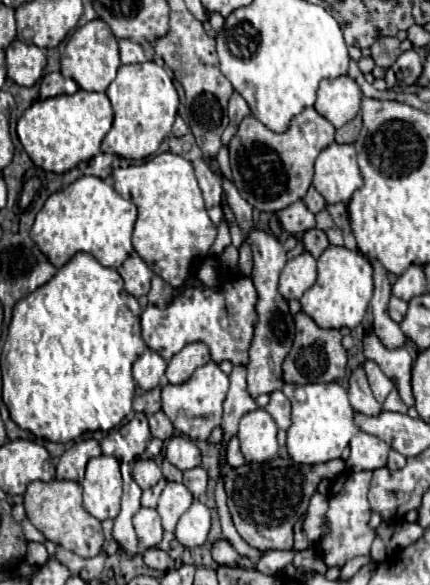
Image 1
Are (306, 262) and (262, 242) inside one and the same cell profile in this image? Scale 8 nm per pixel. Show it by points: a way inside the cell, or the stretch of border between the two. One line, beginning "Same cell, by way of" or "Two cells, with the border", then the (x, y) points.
Two cells, with the border (287, 260), (286, 266), (282, 269), (279, 276), (278, 291), (288, 302)

